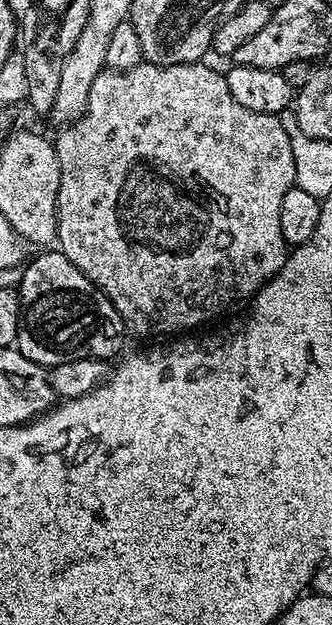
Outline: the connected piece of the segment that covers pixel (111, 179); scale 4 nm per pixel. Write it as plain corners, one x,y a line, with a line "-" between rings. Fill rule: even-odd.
142,61
138,67
132,67
126,71
102,70
101,74
95,77
95,81
91,85
91,93
85,106
85,112
79,118
73,120
72,123
62,126
60,128
61,136
55,139
57,160
61,166
61,188
59,189
59,197
57,198
56,242
59,244
60,251
113,302
115,309
121,314
122,319
124,319
126,328
132,334
134,331
137,335
157,335
160,331
185,331
188,327
197,327
200,323
205,323
208,319
215,318
217,311
223,310
224,307
229,307
232,303
239,302
240,299
246,298
245,300
248,300
250,297
256,295
259,288
285,264
287,258
287,244
280,229
280,206
283,205
284,195
296,184
296,167
292,157
291,141
288,139
286,124
281,124
279,121
280,118
277,115
264,115
263,113
252,111
243,105
239,105
239,101
235,101
235,97
231,97
231,93
227,89
227,81
224,74
220,70
218,72
212,71
209,67
201,66
205,65
179,63
175,67
167,67

